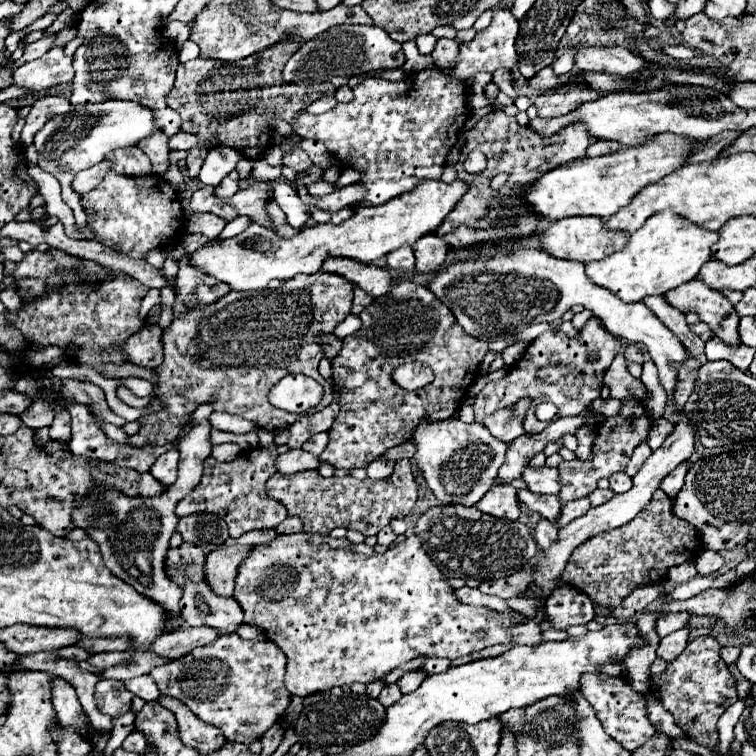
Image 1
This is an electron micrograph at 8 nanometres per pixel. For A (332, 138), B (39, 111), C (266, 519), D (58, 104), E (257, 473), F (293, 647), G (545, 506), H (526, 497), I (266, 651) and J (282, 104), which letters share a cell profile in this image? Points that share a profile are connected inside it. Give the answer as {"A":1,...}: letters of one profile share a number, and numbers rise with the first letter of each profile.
{"A":1,"B":2,"C":3,"D":2,"E":3,"F":4,"G":5,"H":5,"I":6,"J":7}

